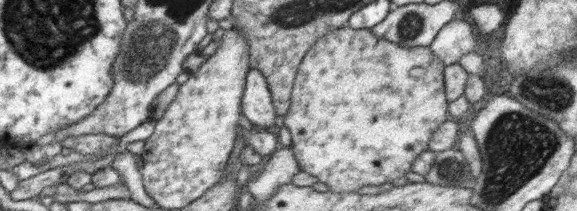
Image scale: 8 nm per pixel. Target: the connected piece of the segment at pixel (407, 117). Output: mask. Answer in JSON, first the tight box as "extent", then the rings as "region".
{"extent":[284,25,449,193],"region":[[[346,25],[339,30],[320,37],[313,44],[313,47],[309,48],[300,63],[292,87],[290,106],[284,115],[284,126],[291,133],[291,148],[297,162],[299,162],[300,171],[313,175],[319,183],[325,183],[328,191],[338,193],[357,192],[360,187],[383,185],[383,183],[392,183],[395,179],[405,177],[412,169],[413,162],[417,160],[417,157],[428,149],[429,140],[435,130],[447,121],[447,105],[449,101],[446,98],[446,89],[444,88],[445,66],[429,49],[429,46],[401,47],[397,43],[379,39],[370,29],[355,29]]]}

